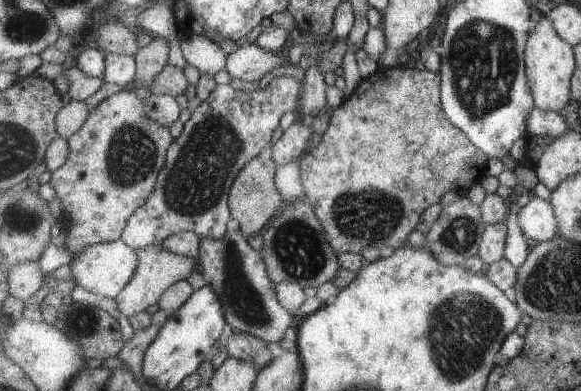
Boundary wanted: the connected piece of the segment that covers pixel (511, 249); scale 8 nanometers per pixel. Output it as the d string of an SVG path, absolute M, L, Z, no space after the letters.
M513 188L513 193L507 198L510 209L506 219L509 234L506 237L505 258L516 267L521 268L530 255L532 244L518 223L518 213L522 209L516 200L518 194L518 189Z

